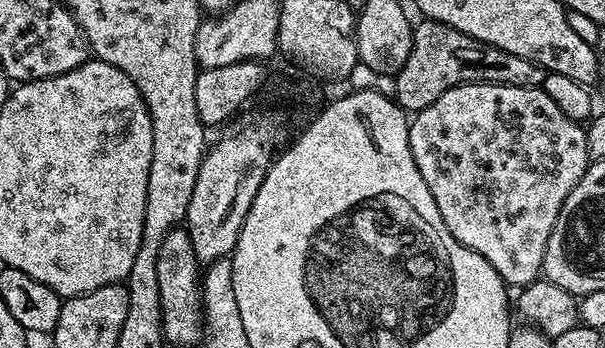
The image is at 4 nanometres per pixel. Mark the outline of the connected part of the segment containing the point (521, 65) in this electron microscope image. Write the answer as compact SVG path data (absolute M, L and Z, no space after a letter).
M419 21L414 26L412 52L408 64L396 75L394 98L407 112L428 108L448 88L462 86L466 82L495 82L501 86L541 86L547 71L524 60L524 56L512 56L495 46L484 44L443 22Z

